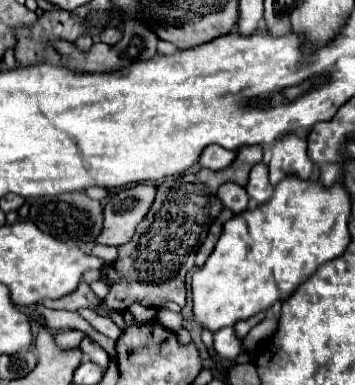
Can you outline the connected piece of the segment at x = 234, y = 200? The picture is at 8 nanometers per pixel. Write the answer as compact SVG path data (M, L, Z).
M237 184L219 186L217 196L219 196L219 200L223 202L225 208L233 210L233 214L241 214L247 208L247 202L249 202L247 190L243 186L237 186Z

